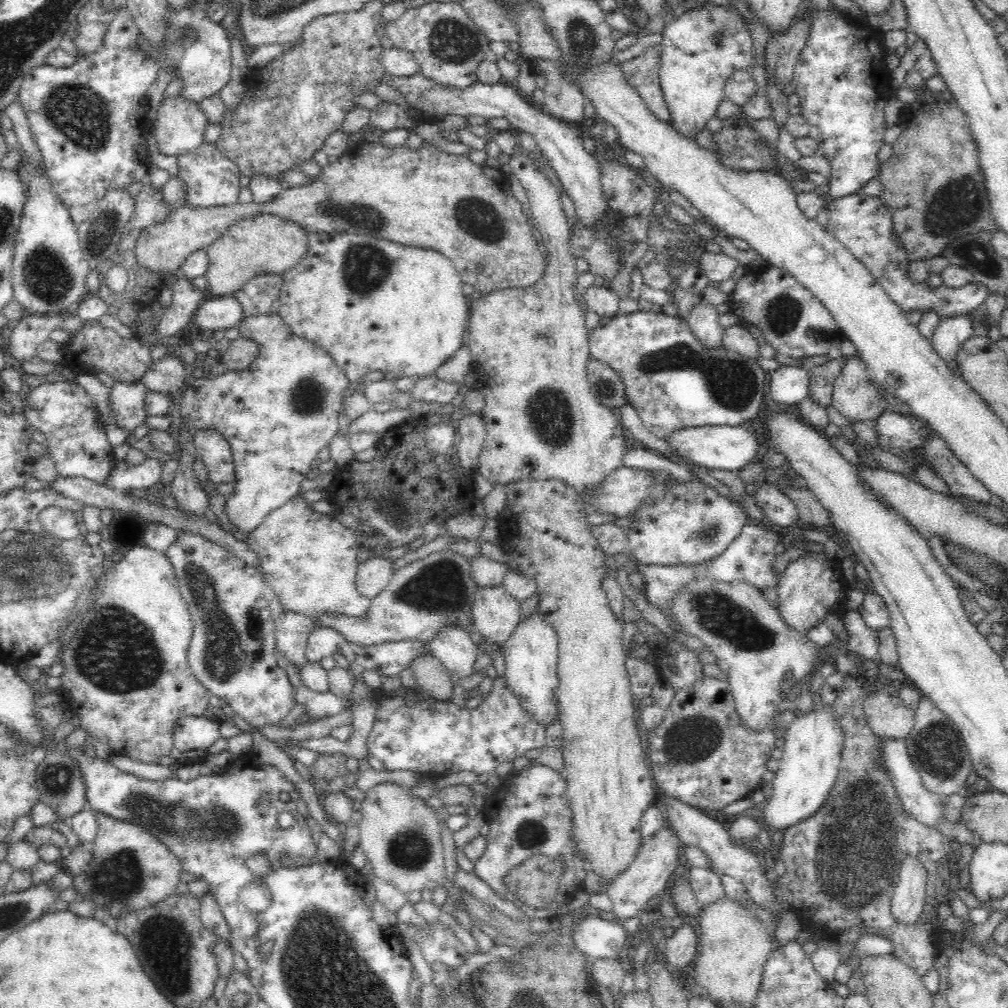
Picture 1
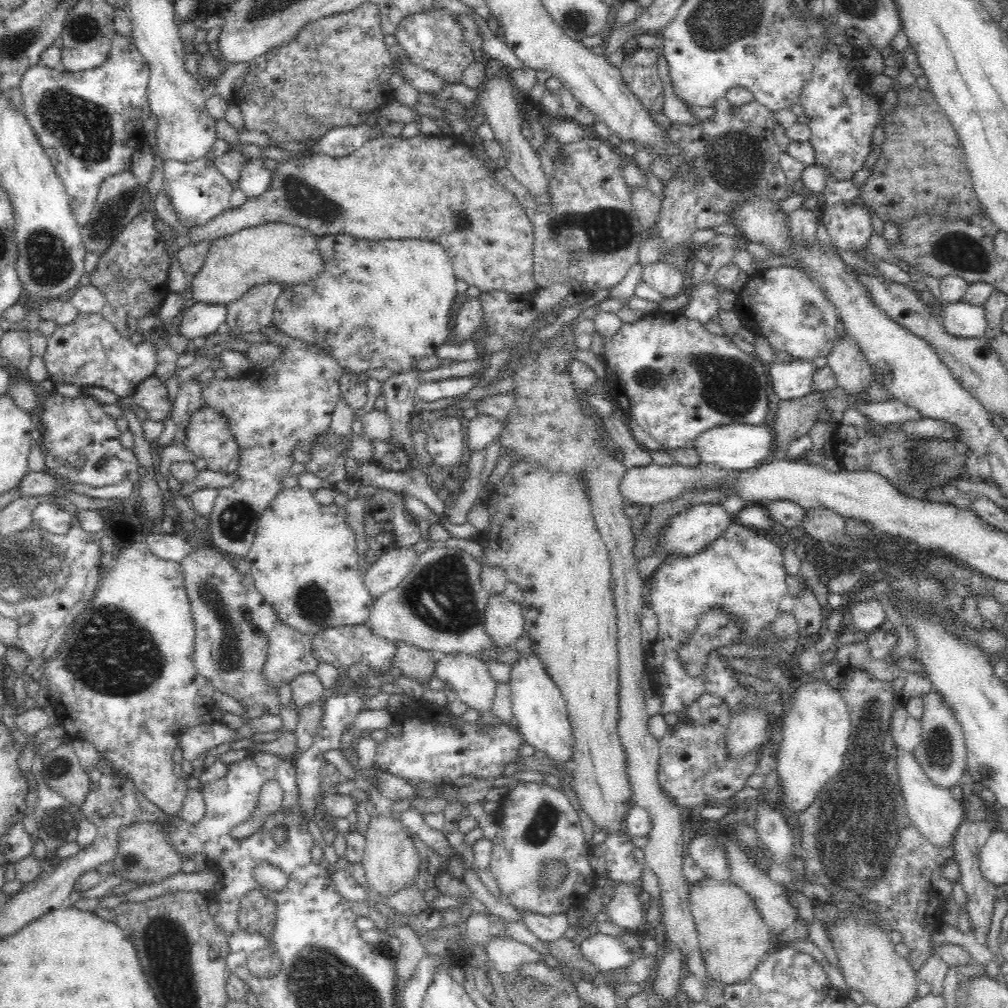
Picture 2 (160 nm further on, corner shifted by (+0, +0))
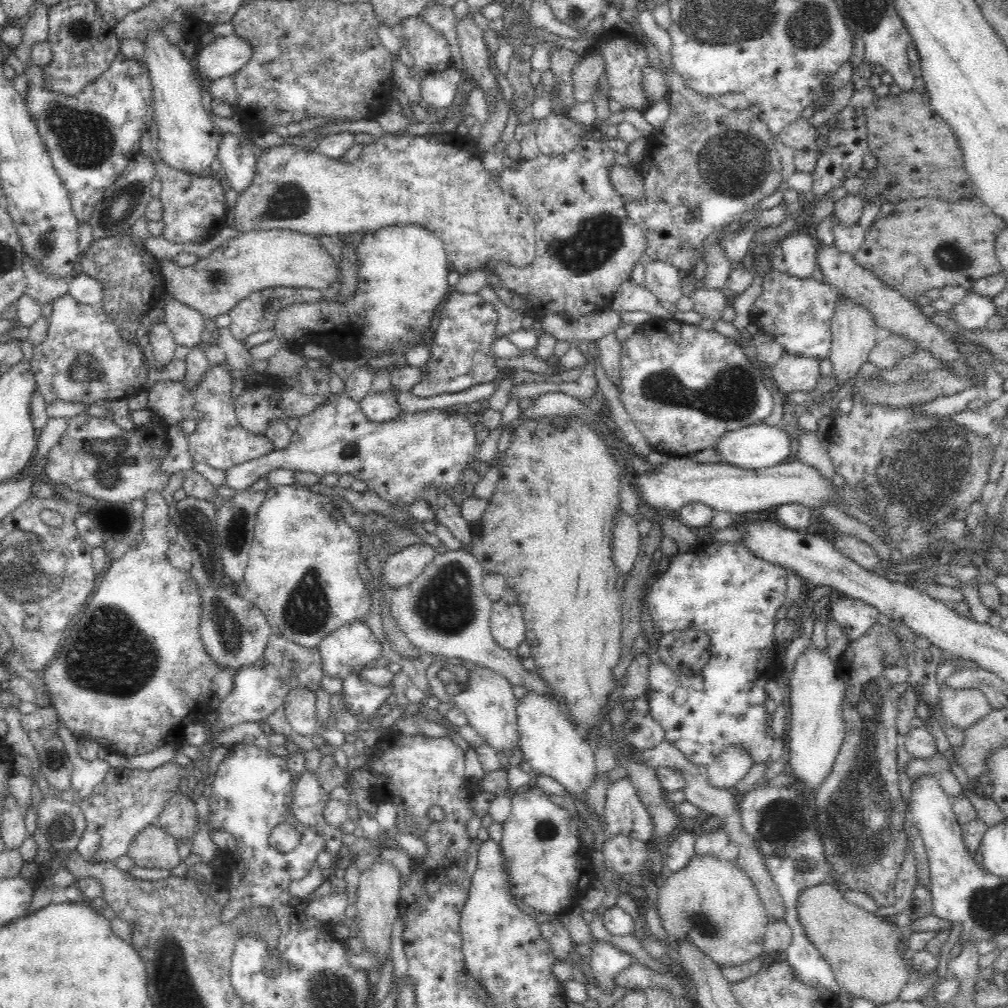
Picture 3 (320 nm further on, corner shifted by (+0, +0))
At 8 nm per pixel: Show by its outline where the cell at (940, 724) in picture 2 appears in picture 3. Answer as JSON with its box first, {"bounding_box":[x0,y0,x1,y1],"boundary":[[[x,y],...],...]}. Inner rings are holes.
{"bounding_box":[939,688,992,731],"boundary":[[[978,688],[942,689],[939,699],[944,718],[963,731],[992,710],[985,694]]]}

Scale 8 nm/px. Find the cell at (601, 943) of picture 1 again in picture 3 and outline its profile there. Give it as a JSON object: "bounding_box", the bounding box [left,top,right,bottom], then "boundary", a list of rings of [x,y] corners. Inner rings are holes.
{"bounding_box":[589,941,635,995],"boundary":[[[596,941],[591,944],[589,965],[594,984],[604,993],[612,995],[617,987],[616,975],[635,961],[632,955],[622,953],[608,942]]]}

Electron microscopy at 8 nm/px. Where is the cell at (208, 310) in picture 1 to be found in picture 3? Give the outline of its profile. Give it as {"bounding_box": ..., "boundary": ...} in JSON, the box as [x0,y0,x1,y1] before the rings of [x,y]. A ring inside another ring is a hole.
{"bounding_box":[160,294,205,347],"boundary":[[[164,294],[164,317],[160,319],[173,335],[176,346],[196,347],[201,344],[201,334],[205,330],[205,318],[200,312],[187,308],[184,304]]]}

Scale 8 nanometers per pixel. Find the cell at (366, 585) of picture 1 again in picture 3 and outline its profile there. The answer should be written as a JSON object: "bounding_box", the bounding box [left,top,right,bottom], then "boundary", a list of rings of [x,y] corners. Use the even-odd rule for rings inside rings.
{"bounding_box":[382,542,438,586],"boundary":[[[426,542],[403,548],[382,562],[384,583],[387,586],[404,586],[413,582],[432,562],[438,554],[438,548],[434,548]]]}

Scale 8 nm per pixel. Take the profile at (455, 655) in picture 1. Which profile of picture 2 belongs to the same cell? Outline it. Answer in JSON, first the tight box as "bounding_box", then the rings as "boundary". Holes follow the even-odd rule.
{"bounding_box":[434,653,498,717],"boundary":[[[466,653],[440,654],[434,676],[447,682],[457,694],[457,699],[468,709],[474,709],[480,717],[486,713],[492,713],[493,698],[498,682],[488,672],[486,662]]]}

